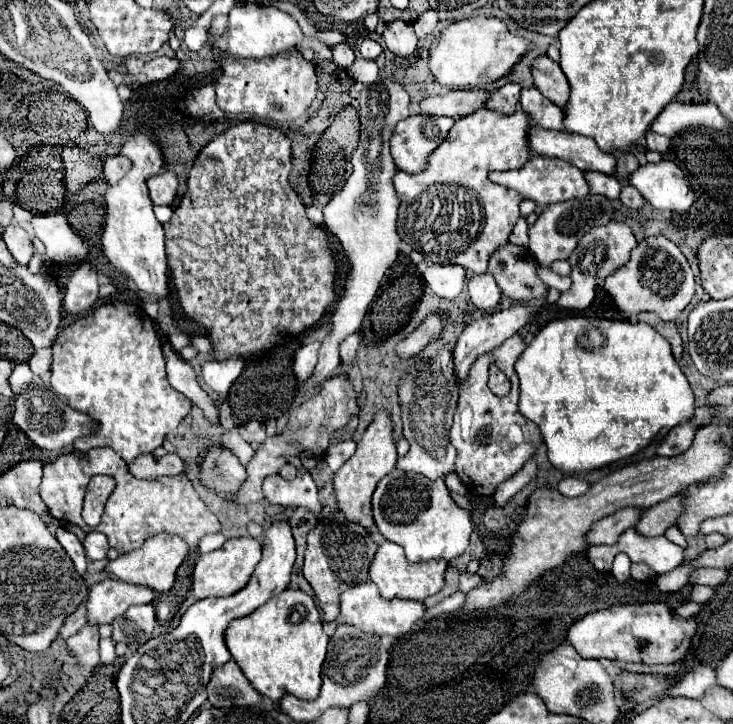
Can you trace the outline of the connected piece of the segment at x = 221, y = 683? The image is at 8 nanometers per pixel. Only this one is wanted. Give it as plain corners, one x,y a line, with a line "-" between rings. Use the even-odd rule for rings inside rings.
229,660
221,668
215,668
209,682
209,702
213,706
253,706
261,700
263,696
251,686
235,660

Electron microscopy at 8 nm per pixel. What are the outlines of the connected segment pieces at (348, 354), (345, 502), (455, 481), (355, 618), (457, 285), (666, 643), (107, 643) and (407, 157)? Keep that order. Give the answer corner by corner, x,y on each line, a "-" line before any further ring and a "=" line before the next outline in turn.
349,334
341,344
339,344
339,354
341,354
341,362
343,364
351,364
355,360
355,350
359,344
359,334
=
379,410
365,430
363,438
357,442
357,452
343,464
343,468
333,476
335,484
335,498
339,504
339,510
347,516
347,520
353,520
361,526
365,526
369,532
375,532
373,516
371,516
371,496
375,492
377,482
387,476
397,464
397,452
395,452
395,440
393,440
393,420
387,410
=
451,472
451,474
445,476
445,484
447,484
447,488
449,488
453,494
459,494
459,496
465,496
465,494
467,494
467,488
463,486
463,482
459,480
459,476
457,476
455,472
=
365,582
365,584
353,586
341,594
341,616
347,624
351,624
363,632
369,632
375,636
399,638
399,636
407,634
413,628
413,624
423,618
423,602
385,600
379,596
379,590
373,582
=
435,264
431,268
425,270
423,274
427,286
441,298
457,298
463,292
465,286
465,268
457,266
457,264
449,264
449,266
441,266
=
643,602
609,606
605,610
583,616
575,624
571,624
567,632
567,642
573,644
583,658
605,658
627,664
675,664
683,660
691,650
691,638
695,632
695,616
681,618
673,614
673,610
663,602
=
105,638
101,640
101,648
99,648
99,654
101,654
101,660
99,664
111,664
115,660
115,644
111,638
=
417,114
401,120
391,136
391,154
399,170
421,172
427,164
427,156
447,138
447,132
455,124
449,116

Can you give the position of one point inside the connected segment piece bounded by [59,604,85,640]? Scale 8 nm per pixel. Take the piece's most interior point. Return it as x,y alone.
76,621

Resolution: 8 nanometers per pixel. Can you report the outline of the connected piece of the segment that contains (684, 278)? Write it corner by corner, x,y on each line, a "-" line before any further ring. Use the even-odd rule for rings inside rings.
665,236
641,240
631,252
631,260
613,276
605,278
605,290
627,316
655,312
661,320
675,320
695,294
695,280
683,252

